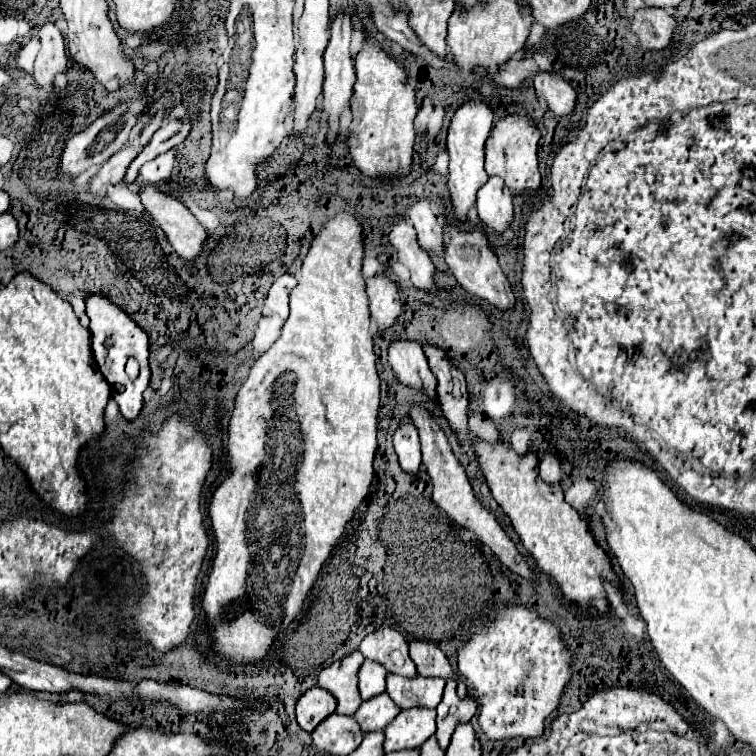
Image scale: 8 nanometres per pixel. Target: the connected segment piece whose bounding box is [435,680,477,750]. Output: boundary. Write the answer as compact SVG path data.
M447 680L443 700L437 706L437 740L445 750L451 742L451 734L457 726L457 720L471 720L477 710L477 700L473 696L457 696L457 680Z

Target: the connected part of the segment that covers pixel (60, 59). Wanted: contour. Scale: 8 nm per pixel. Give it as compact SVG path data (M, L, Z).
M47 20L41 30L39 30L39 42L41 50L35 60L35 82L47 90L53 92L53 80L57 74L65 72L67 68L67 52L65 52L65 42L61 36L61 30L57 28L55 22Z

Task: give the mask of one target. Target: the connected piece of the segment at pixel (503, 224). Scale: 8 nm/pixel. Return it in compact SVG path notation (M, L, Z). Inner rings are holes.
M491 176L477 190L477 210L481 224L495 234L503 234L513 220L511 192L499 176Z

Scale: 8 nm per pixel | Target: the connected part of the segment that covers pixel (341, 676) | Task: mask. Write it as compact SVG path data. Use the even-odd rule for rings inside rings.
M355 650L343 660L323 668L319 674L319 686L337 698L337 712L341 714L353 714L363 702L357 688L357 682L359 682L357 674L363 660L365 658L361 656L361 652Z

